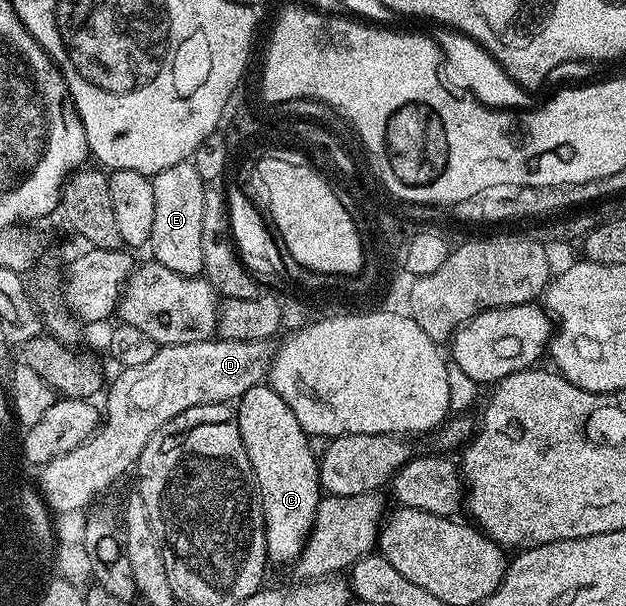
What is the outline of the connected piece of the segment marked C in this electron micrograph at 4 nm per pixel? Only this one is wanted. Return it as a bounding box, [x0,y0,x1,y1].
[235,385,322,564]

